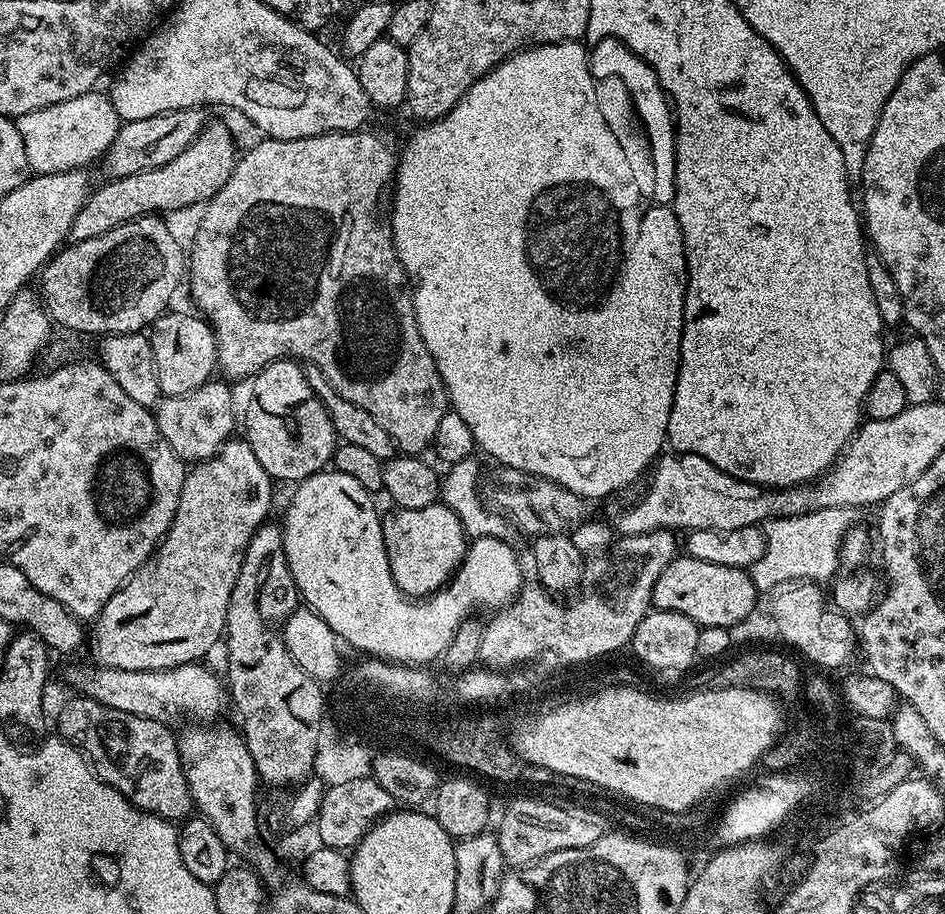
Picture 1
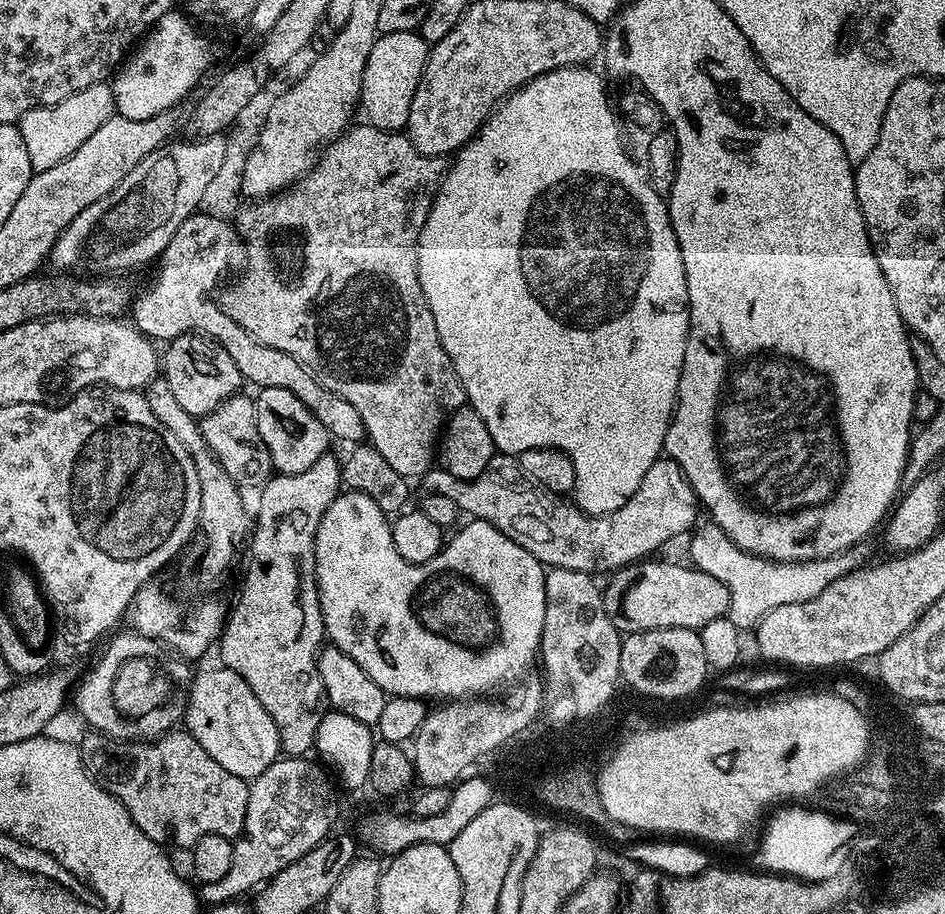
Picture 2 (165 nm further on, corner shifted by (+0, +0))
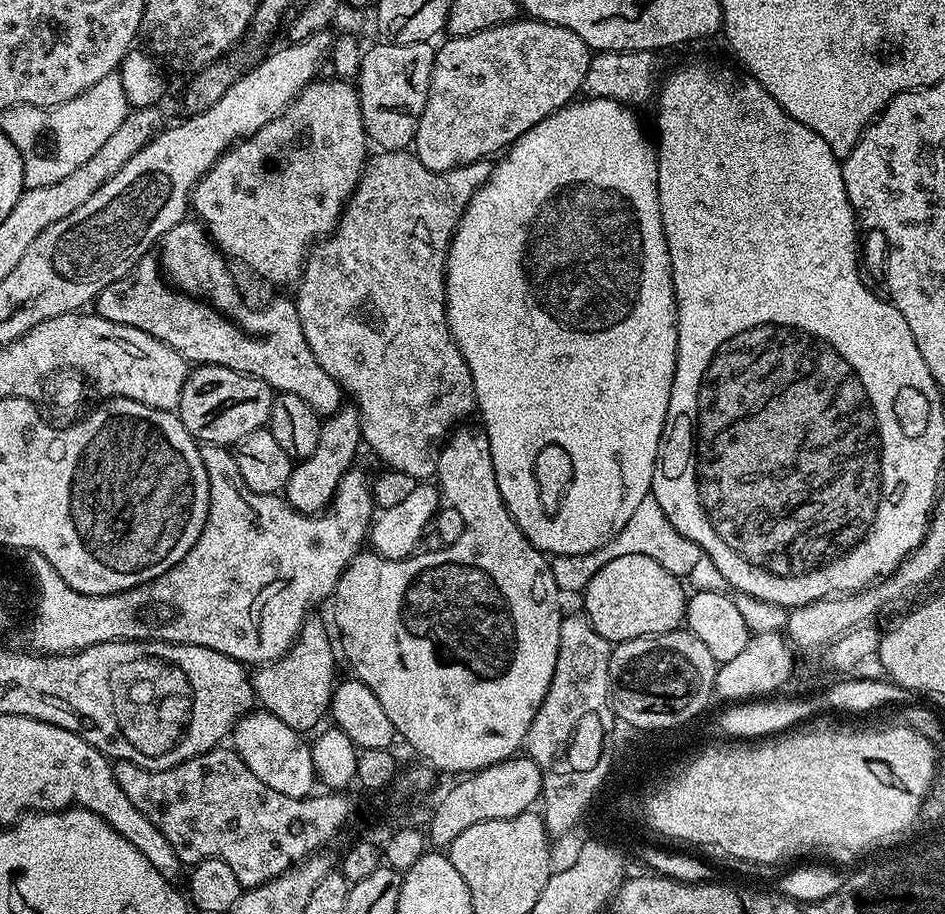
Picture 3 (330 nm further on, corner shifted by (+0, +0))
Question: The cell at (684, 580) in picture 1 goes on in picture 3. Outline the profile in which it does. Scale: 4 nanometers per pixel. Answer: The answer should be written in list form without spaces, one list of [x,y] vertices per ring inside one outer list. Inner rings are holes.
[[[627,554],[607,562],[590,579],[582,593],[582,612],[594,630],[610,642],[674,632],[685,623],[688,611],[688,596],[680,584],[683,584],[681,577],[670,573],[646,554]]]

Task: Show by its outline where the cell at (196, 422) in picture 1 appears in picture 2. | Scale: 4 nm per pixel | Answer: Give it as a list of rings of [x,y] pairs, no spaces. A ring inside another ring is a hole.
[[[237,394],[223,400],[210,414],[199,421],[200,433],[206,440],[206,446],[218,458],[222,470],[230,474],[230,478],[241,489],[259,489],[274,475],[270,450],[266,450],[266,442],[262,442],[262,434],[258,434],[258,414],[256,402],[251,395]]]

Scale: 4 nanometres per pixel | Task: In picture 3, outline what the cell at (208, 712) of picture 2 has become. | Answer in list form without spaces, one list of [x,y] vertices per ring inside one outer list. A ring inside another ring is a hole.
[[[253,710],[236,721],[230,733],[231,747],[240,755],[242,762],[250,766],[250,770],[270,790],[278,790],[278,794],[286,794],[295,800],[303,800],[313,795],[318,781],[311,757],[312,745],[301,733],[295,732],[286,722],[274,718],[274,714],[263,710]]]

